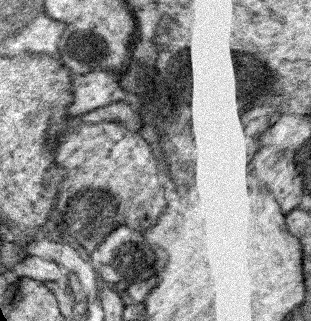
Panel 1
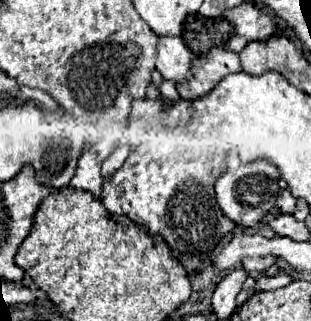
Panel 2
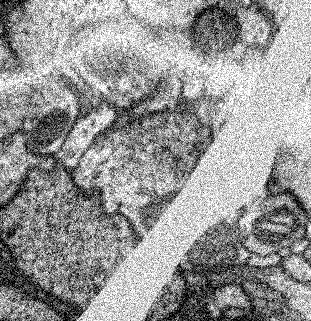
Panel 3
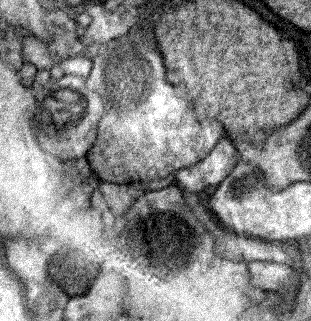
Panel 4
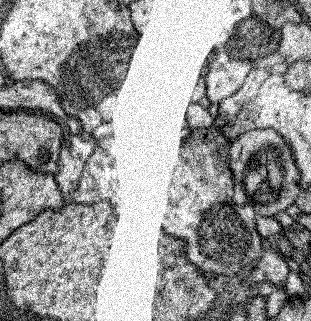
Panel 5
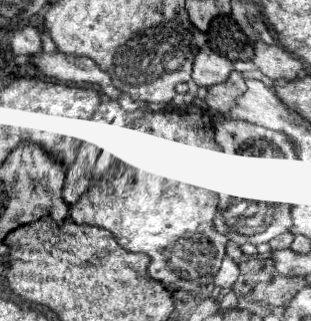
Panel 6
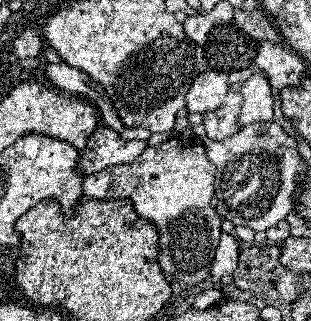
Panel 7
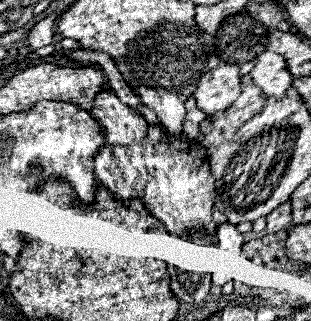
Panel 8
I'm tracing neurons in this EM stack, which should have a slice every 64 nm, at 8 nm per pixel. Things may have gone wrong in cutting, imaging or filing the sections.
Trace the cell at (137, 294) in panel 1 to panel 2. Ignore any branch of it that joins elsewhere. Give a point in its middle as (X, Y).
(287, 202)

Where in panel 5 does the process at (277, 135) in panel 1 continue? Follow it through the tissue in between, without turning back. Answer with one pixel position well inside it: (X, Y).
(226, 77)

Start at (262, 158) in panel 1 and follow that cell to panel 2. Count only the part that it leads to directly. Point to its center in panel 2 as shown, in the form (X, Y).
(208, 69)

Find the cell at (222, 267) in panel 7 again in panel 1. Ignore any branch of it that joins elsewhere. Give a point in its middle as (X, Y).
(33, 268)

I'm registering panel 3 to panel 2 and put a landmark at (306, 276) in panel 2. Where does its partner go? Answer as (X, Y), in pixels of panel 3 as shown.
(298, 319)

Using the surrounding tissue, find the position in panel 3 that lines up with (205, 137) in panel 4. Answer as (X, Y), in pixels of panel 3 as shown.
(90, 164)

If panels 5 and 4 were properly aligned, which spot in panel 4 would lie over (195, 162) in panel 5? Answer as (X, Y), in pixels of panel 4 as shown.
(131, 152)

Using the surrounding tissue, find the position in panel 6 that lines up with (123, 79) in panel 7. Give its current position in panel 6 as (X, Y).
(125, 61)

